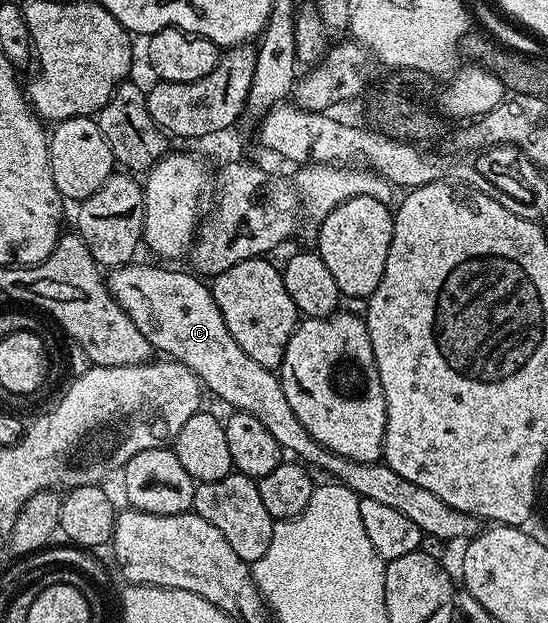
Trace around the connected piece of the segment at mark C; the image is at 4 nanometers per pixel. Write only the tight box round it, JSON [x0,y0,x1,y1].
[107,264,482,544]

